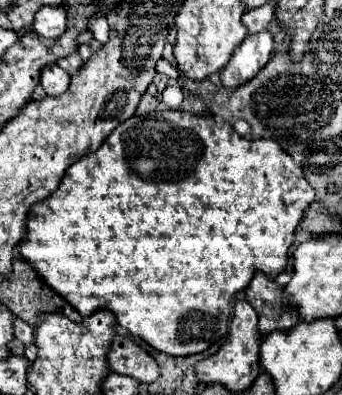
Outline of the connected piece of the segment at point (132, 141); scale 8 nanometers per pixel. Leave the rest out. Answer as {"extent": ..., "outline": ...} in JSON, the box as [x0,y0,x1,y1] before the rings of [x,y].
{"extent":[19,111,315,355],"outline":[[[153,111],[149,115],[133,115],[123,121],[107,141],[93,153],[85,155],[69,167],[59,188],[51,197],[37,203],[29,211],[27,235],[19,241],[19,253],[25,263],[39,275],[39,279],[61,295],[69,305],[73,305],[83,317],[91,317],[97,309],[109,309],[121,327],[131,335],[143,339],[157,351],[167,355],[195,355],[211,345],[223,341],[229,329],[231,303],[235,293],[243,291],[253,279],[255,271],[263,271],[267,277],[277,277],[289,257],[289,247],[293,243],[293,233],[301,221],[303,211],[315,199],[313,187],[307,183],[303,169],[289,157],[275,141],[269,139],[245,139],[235,133],[235,129],[221,119],[193,115],[187,111]]]}

